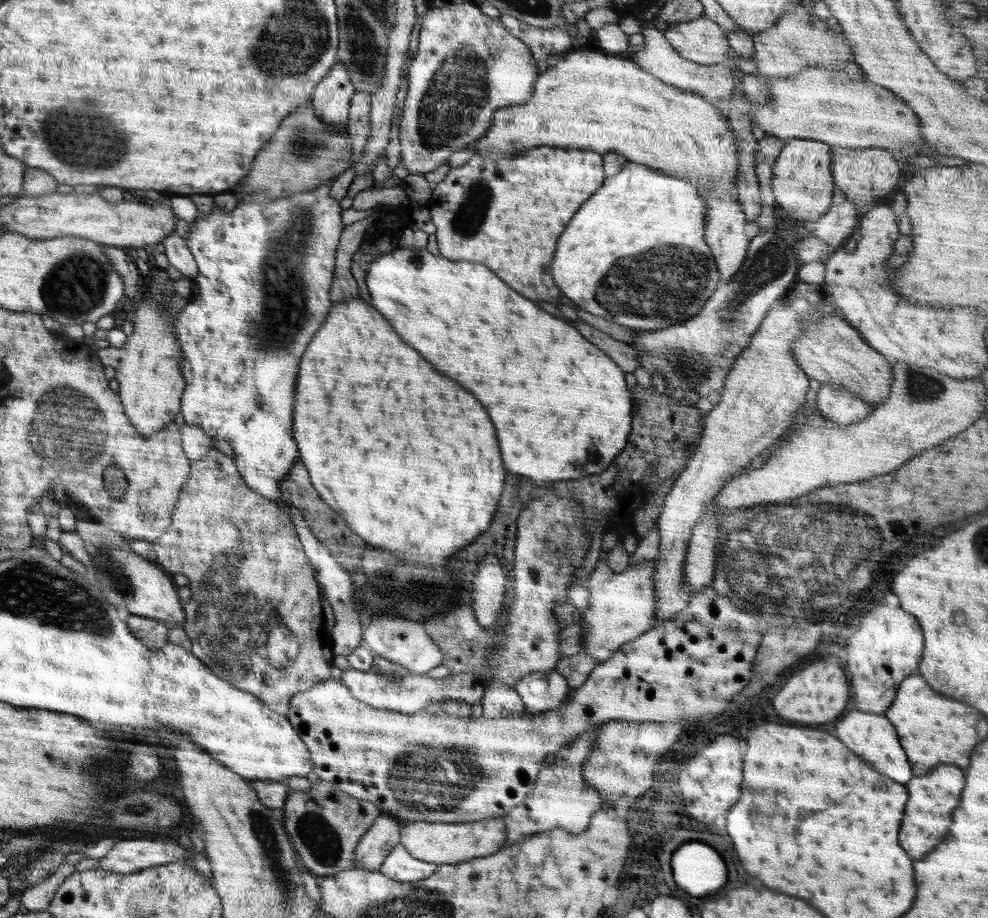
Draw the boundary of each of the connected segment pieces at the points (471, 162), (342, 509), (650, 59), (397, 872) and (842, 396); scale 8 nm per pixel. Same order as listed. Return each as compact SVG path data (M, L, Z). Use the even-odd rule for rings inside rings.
M542 146L516 158L496 160L496 164L494 160L474 153L463 166L448 171L444 180L433 188L427 202L431 222L436 225L435 235L440 254L448 260L486 264L496 276L500 276L500 280L530 300L560 300L560 292L550 274L556 240L582 202L588 200L606 178L602 172L602 156L592 150L562 150Z
M350 300L346 304L332 306L328 312L328 318L308 344L300 372L298 372L298 382L296 382L296 412L294 412L294 442L298 444L300 460L310 472L310 480L320 498L324 503L334 510L346 522L348 528L352 529L354 534L364 539L368 545L378 549L388 550L396 558L412 558L422 564L434 564L434 562L446 562L454 552L460 548L468 546L476 536L480 536L492 522L498 498L504 488L504 476L506 470L502 466L500 458L500 448L496 440L496 430L486 414L486 410L480 406L480 402L466 390L462 390L456 382L450 378L438 374L430 362L426 362L416 350L412 350L408 344L404 344L392 326L382 318L380 312L376 312L372 306L368 306L362 300ZM436 430L436 440L428 440L424 436L434 438Z
M648 24L642 26L642 35L645 45L634 50L632 60L646 72L652 73L656 78L675 86L683 91L692 91L703 96L714 106L725 109L734 96L734 76L727 64L701 65L682 58L665 37L665 33Z
M400 843L386 856L380 871L384 876L398 882L416 882L428 878L438 868L432 862L414 858Z
M822 384L817 392L816 405L824 418L840 426L864 420L875 408L847 388L833 388L831 384Z

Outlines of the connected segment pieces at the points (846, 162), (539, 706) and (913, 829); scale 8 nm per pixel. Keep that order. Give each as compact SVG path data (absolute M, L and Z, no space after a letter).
M832 147L831 160L835 185L846 194L846 201L853 202L855 206L874 206L876 198L884 198L892 190L899 189L897 184L903 166L893 157L890 150L880 147Z
M536 671L523 676L514 686L522 697L525 713L534 716L560 706L569 695L570 686L558 671Z
M938 766L930 774L920 778L911 778L906 784L908 790L908 804L904 810L904 820L900 828L900 846L912 860L920 860L928 852L940 844L942 836L951 825L954 808L960 802L960 794L964 790L964 772L956 766Z

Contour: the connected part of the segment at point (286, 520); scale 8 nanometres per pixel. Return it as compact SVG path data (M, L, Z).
M213 448L200 460L190 462L189 477L181 488L170 526L164 531L164 534L160 535L160 538L151 543L150 547L154 550L154 554L156 554L157 564L165 572L171 576L184 574L184 576L188 577L188 586L191 590L192 599L183 603L183 611L186 617L183 629L186 631L188 638L190 638L192 645L191 653L207 665L218 678L224 679L228 684L244 692L253 694L269 710L282 714L285 717L288 714L290 699L294 694L310 690L316 683L331 678L330 671L333 667L335 654L332 654L332 645L330 644L331 632L326 629L326 620L324 620L324 613L322 611L321 588L315 579L314 571L312 570L309 558L304 552L302 543L297 535L297 530L294 524L292 524L290 516L282 511L276 502L249 488L244 482L243 477L239 475L235 459Z

